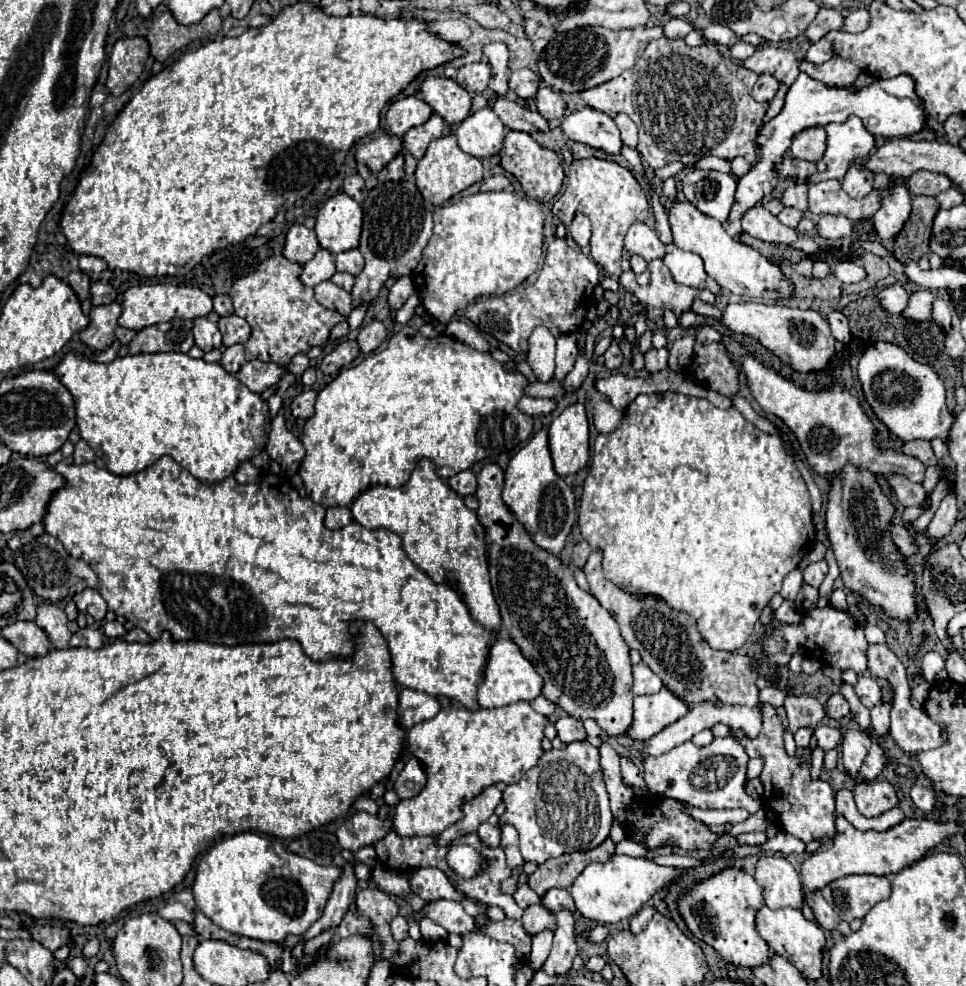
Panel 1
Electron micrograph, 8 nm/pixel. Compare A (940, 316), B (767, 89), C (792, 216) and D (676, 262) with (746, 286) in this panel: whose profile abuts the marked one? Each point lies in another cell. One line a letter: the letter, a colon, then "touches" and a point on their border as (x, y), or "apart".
A: apart
B: apart
C: apart
D: touches (701, 261)

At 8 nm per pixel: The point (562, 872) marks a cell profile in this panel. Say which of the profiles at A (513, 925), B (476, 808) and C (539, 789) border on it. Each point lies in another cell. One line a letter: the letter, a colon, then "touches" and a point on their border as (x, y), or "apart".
A: apart
B: apart
C: touches (574, 852)

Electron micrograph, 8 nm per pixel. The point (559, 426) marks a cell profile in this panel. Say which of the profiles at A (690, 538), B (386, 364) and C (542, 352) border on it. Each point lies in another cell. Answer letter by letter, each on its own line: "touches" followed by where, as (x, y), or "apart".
A: touches (589, 460)
B: apart
C: apart

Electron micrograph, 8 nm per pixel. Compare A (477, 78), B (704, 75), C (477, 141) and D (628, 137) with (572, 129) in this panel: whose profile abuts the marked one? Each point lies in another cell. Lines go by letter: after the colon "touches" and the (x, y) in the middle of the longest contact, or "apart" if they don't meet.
A: apart
B: touches (598, 110)
C: apart
D: touches (619, 131)

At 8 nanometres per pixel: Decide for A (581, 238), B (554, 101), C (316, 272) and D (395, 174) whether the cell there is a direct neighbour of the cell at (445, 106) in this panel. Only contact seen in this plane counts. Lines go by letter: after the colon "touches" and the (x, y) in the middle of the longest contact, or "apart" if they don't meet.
A: apart
B: apart
C: apart
D: apart

